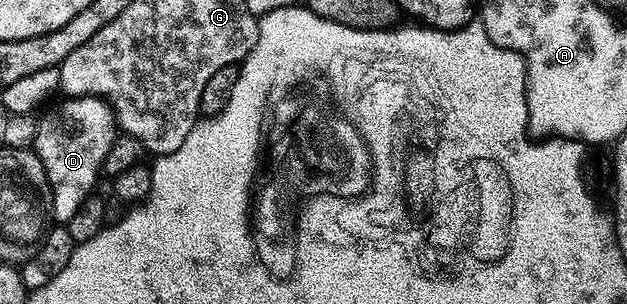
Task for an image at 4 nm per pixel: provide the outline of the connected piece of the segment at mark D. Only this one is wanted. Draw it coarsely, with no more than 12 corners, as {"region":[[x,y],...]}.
{"region":[[66,96],[32,145],[58,224],[95,193],[116,137],[102,99]]}

